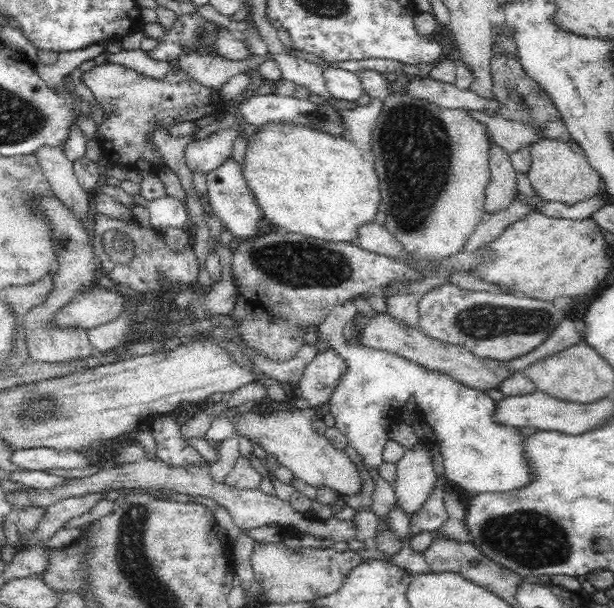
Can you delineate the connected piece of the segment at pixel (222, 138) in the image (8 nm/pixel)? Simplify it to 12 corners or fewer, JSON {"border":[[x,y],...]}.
{"border":[[234,129],[184,147],[188,171],[206,175],[232,153]]}

